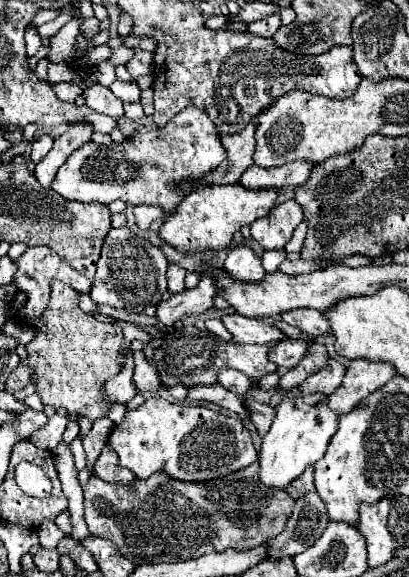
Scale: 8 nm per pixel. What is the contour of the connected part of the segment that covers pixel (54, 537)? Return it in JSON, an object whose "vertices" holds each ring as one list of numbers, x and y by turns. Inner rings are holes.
{"vertices":[[44,521,38,529,38,537,40,537,40,547,52,549,56,548,59,541,64,538,64,533,54,525,54,521]]}

